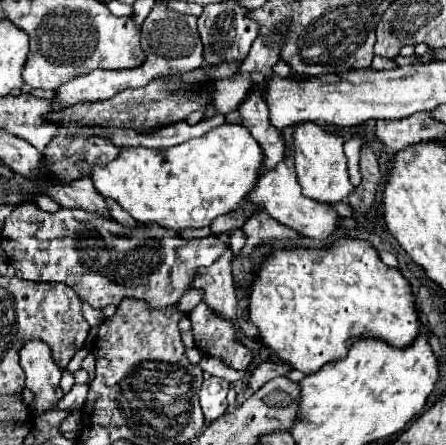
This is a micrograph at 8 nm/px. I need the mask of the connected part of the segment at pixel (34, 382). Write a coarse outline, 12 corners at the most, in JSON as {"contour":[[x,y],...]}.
{"contour":[[42,340],[20,350],[38,416],[64,396],[62,370]]}

